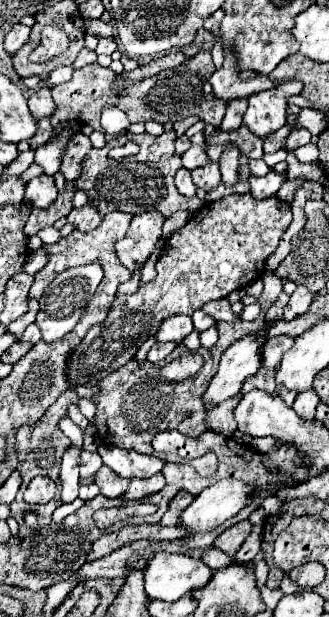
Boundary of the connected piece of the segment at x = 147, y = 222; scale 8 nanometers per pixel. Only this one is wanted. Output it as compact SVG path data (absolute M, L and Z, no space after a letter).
M145 212L135 214L129 226L129 232L123 240L117 242L117 256L121 264L135 272L139 266L145 264L145 260L153 254L157 248L157 242L161 240L161 226L165 222L165 216L159 212Z

